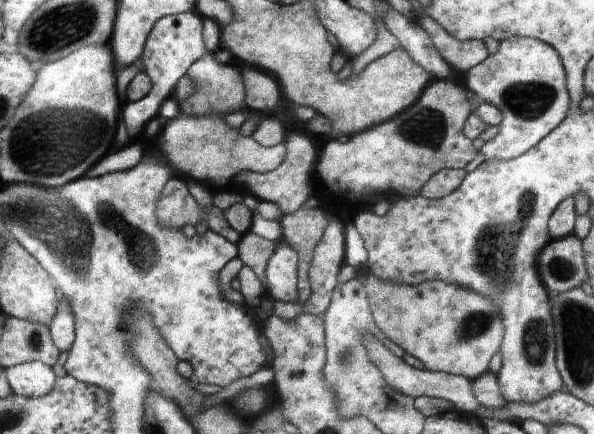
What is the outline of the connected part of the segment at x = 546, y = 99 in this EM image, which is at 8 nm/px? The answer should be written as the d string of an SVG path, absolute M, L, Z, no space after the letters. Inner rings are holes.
M513 37L503 40L495 54L469 69L463 78L480 101L494 104L502 111L500 131L495 138L485 141L480 150L485 161L508 161L521 156L569 116L571 102L561 56L554 47L539 39Z

